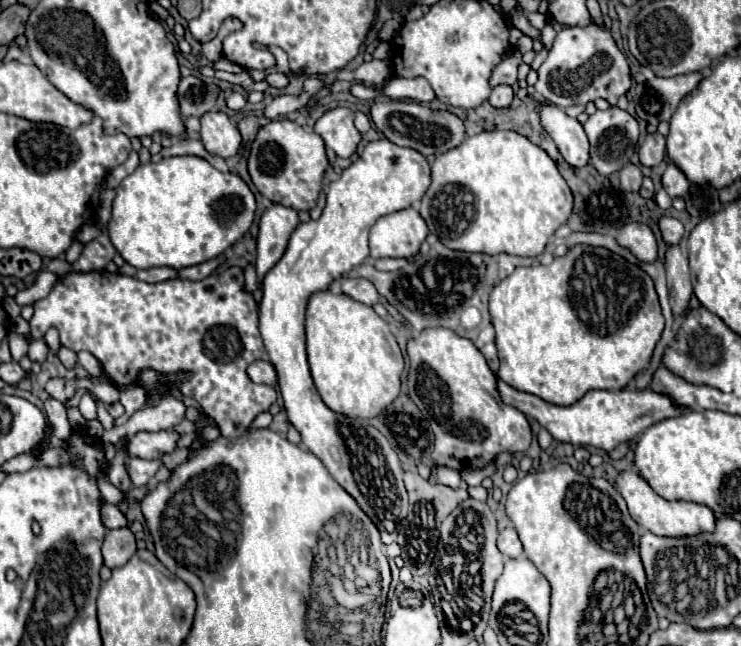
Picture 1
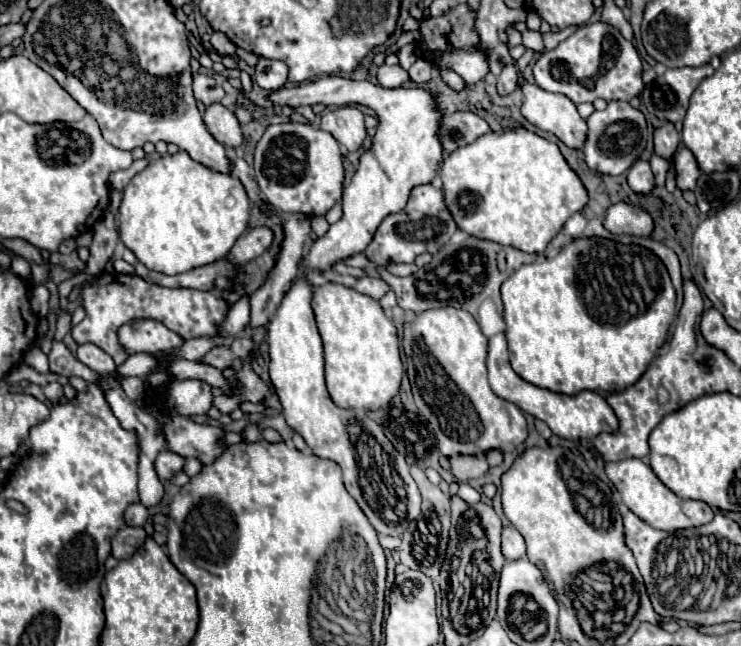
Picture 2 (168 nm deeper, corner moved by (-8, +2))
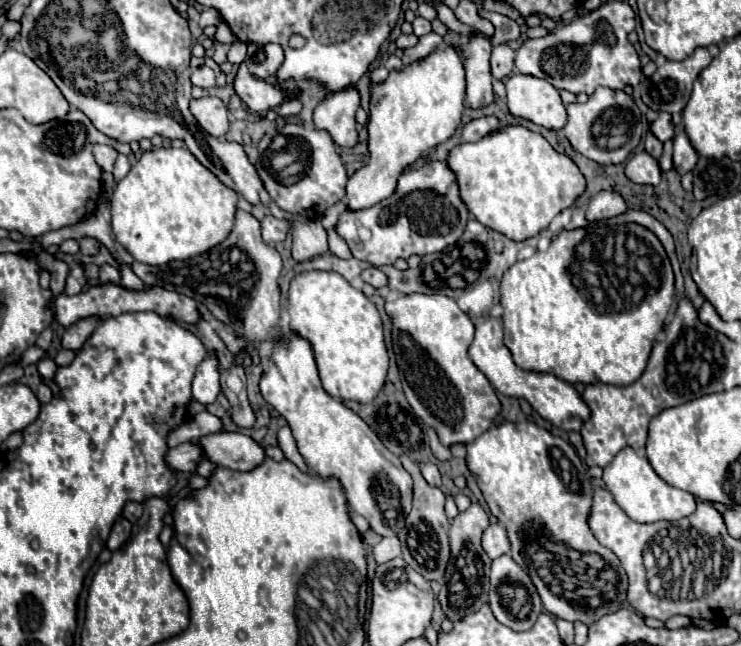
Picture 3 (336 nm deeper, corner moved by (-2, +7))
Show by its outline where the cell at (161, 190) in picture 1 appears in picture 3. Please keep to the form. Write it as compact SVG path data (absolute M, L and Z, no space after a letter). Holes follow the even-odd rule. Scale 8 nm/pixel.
M187 147L145 151L111 195L115 241L145 265L195 257L219 245L233 227L235 209L237 193L227 189Z

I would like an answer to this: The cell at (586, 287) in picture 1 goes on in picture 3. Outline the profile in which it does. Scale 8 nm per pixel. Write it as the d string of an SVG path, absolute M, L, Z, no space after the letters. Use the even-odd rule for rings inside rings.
M625 223L625 225L589 225L581 229L571 229L571 231L561 231L557 237L553 237L549 249L545 253L535 253L533 257L525 261L517 261L511 269L501 279L501 305L503 305L503 325L505 325L505 345L509 347L513 361L527 371L541 371L541 373L553 373L555 377L567 381L567 383L609 383L609 385L631 385L637 381L647 365L653 341L657 333L663 329L663 323L667 319L669 307L675 299L675 279L673 279L673 269L669 263L669 257L657 239L653 231L639 223Z

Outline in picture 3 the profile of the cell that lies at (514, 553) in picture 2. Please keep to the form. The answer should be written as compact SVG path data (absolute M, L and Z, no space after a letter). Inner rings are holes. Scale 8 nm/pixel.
M499 523L489 525L489 527L483 531L481 547L483 547L483 551L485 551L491 559L495 559L495 557L501 557L501 555L509 553L507 531L503 529L503 525L499 525Z

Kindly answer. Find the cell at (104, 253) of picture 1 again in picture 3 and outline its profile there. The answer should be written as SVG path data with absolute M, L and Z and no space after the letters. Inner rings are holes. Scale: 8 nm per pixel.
M83 237L79 241L79 245L81 245L83 255L97 255L99 253L99 241L93 239L93 237Z

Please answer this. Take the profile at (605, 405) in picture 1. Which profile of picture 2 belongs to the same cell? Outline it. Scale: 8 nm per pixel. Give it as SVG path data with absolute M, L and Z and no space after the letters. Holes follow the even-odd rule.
M495 334L489 338L489 356L487 356L487 368L489 368L489 384L491 390L507 400L513 402L515 406L519 406L523 412L529 414L529 410L533 410L533 416L547 422L547 426L553 430L555 436L565 438L565 440L593 440L599 434L617 434L619 432L619 418L615 416L613 408L607 404L607 400L597 394L597 392L581 392L575 396L565 396L565 394L557 394L551 390L543 390L537 388L529 382L525 382L523 378L519 378L511 366L509 366L509 356L507 356L507 342L503 334Z

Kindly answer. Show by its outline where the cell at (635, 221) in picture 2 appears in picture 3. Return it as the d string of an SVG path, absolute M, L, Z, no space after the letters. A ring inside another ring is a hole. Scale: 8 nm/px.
M599 191L587 205L585 217L587 221L599 221L599 219L609 219L615 215L621 215L623 209L627 209L623 197L615 191Z

